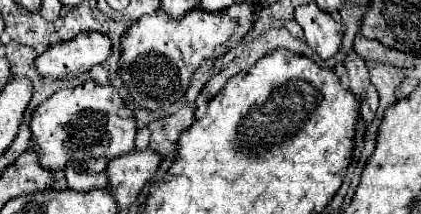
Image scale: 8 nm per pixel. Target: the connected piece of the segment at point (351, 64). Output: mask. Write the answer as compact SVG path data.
M352 51L346 57L346 69L350 75L350 91L360 101L360 115L366 123L370 123L378 109L378 91L376 91L374 83L370 81L366 63Z

